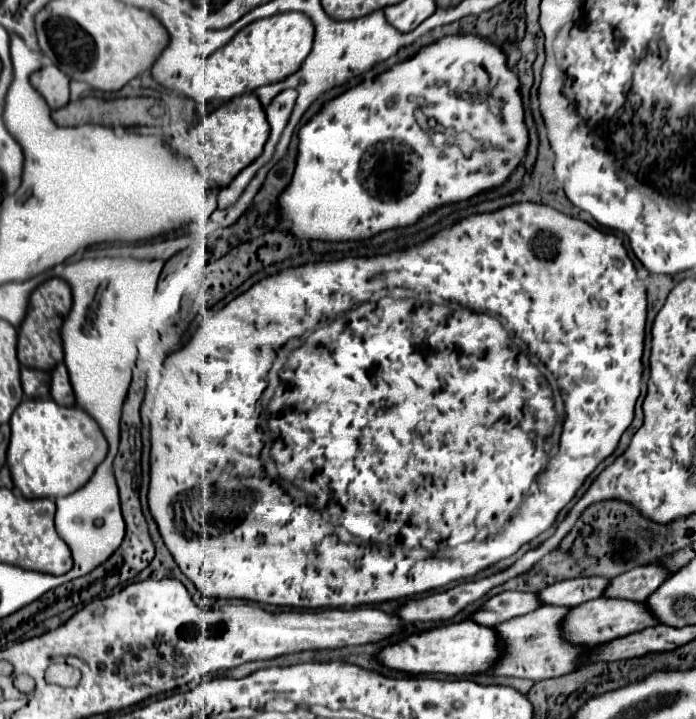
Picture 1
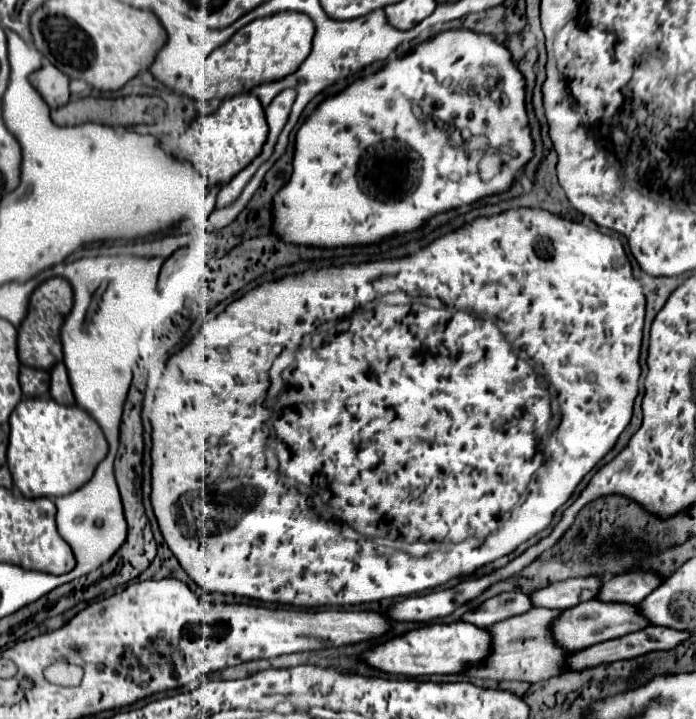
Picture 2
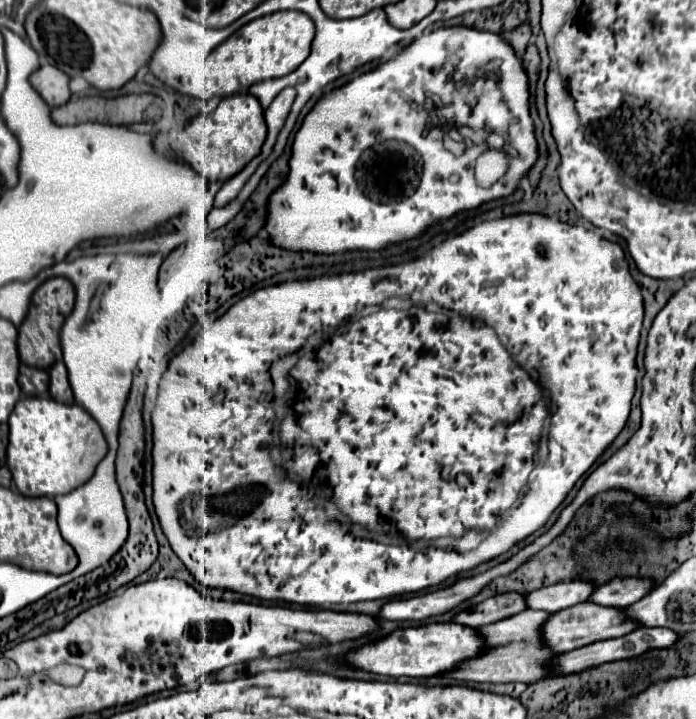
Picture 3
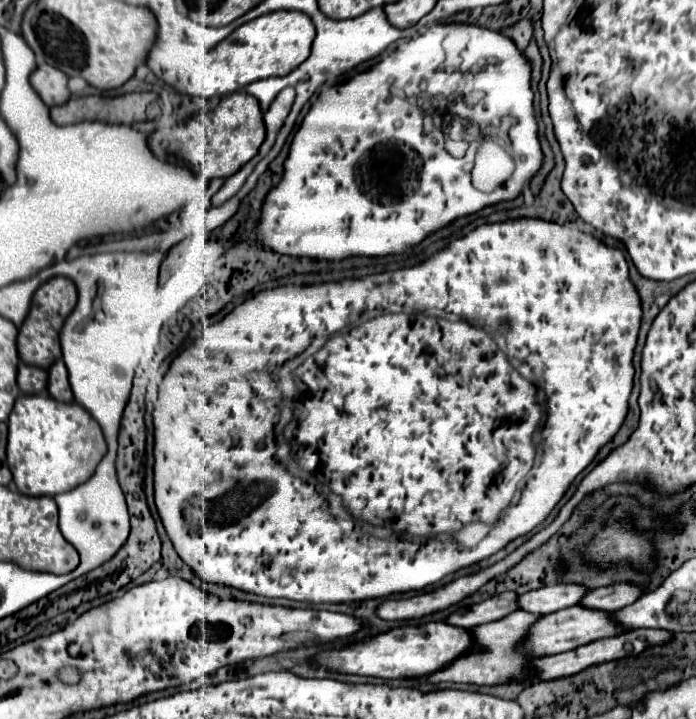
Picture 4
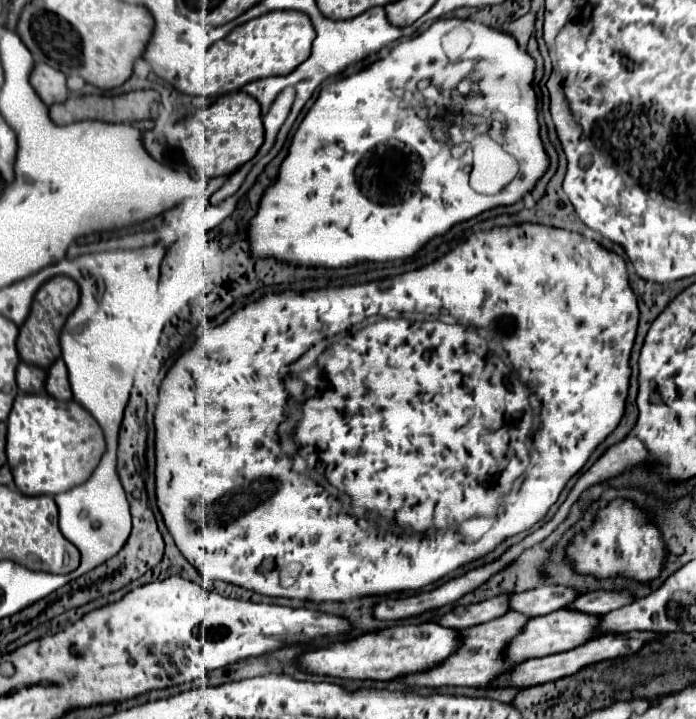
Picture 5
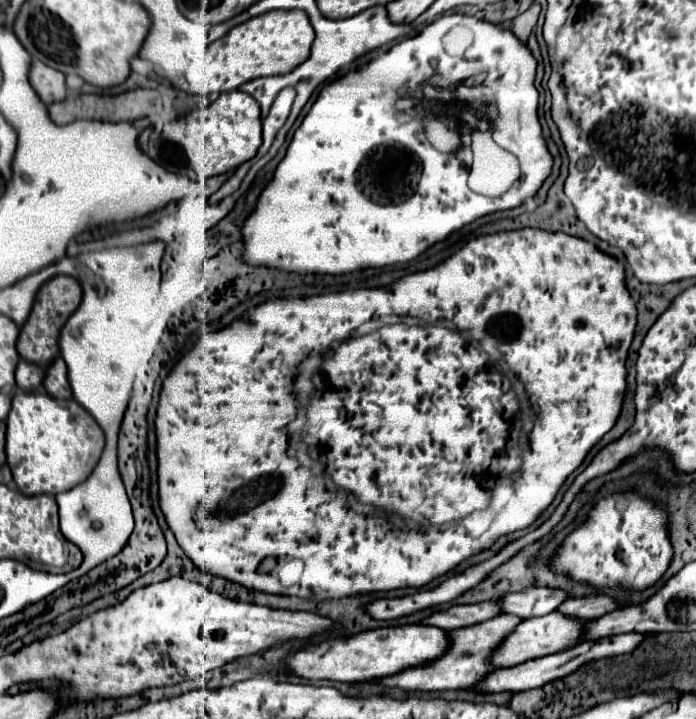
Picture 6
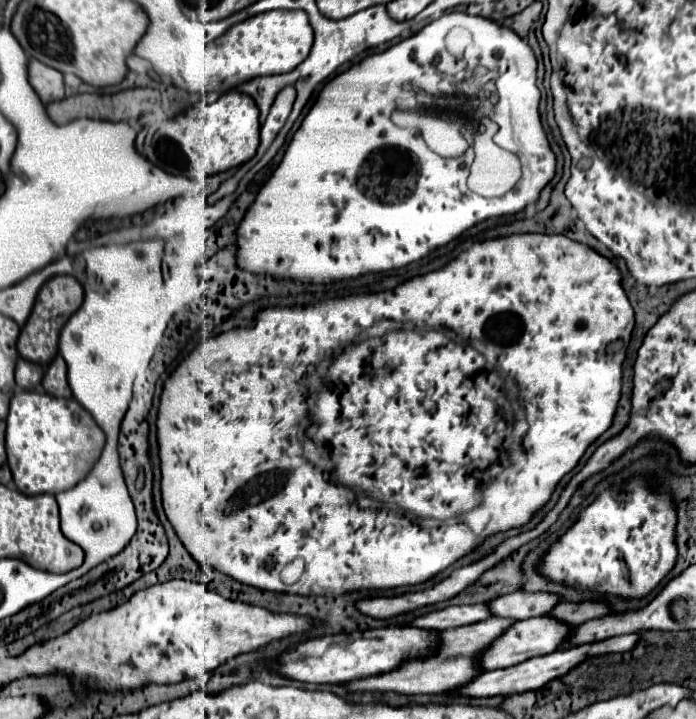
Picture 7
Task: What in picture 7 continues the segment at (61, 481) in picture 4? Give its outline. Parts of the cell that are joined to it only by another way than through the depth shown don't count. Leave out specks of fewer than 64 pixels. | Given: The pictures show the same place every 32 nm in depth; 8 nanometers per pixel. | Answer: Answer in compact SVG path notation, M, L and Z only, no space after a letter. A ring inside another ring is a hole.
M18 390L6 418L6 454L14 482L22 494L58 494L78 484L104 448L104 432L74 400Z

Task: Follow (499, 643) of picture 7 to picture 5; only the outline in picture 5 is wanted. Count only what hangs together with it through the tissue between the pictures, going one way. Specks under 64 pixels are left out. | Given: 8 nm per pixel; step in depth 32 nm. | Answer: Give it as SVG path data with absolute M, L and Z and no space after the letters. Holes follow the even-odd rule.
M556 610L546 616L530 618L530 622L524 624L524 632L520 632L520 636L516 636L516 640L512 640L512 644L508 644L508 656L510 656L508 660L524 662L530 658L540 658L540 656L548 656L548 654L566 652L568 648L576 648L596 634L598 620L600 620L600 616L588 616L588 614L570 612L570 610Z

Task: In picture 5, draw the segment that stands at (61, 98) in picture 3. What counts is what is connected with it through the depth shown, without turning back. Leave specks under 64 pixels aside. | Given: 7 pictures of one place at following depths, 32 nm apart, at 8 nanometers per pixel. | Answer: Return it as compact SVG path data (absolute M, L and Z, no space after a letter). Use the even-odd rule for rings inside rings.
M36 62L30 74L30 84L36 90L36 94L44 100L46 106L52 106L56 102L64 102L68 98L68 88L66 88L66 76L50 68L48 64Z

